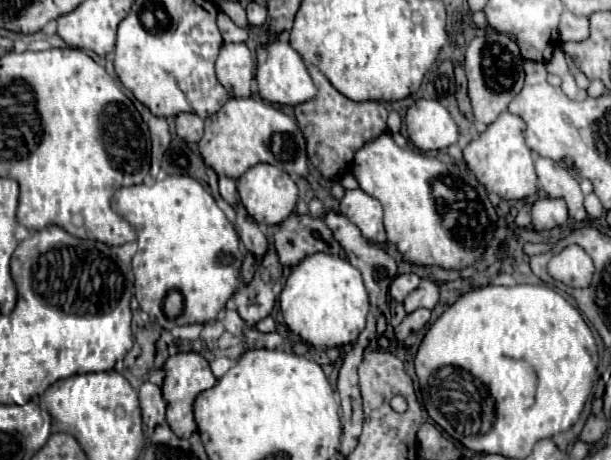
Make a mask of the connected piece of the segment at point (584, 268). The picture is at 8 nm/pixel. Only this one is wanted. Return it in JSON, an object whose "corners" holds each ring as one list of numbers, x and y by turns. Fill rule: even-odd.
{"corners":[[567,245,561,253,551,257,547,271,555,281,569,287,587,287,591,285,591,273,595,267,591,257,579,245]]}

